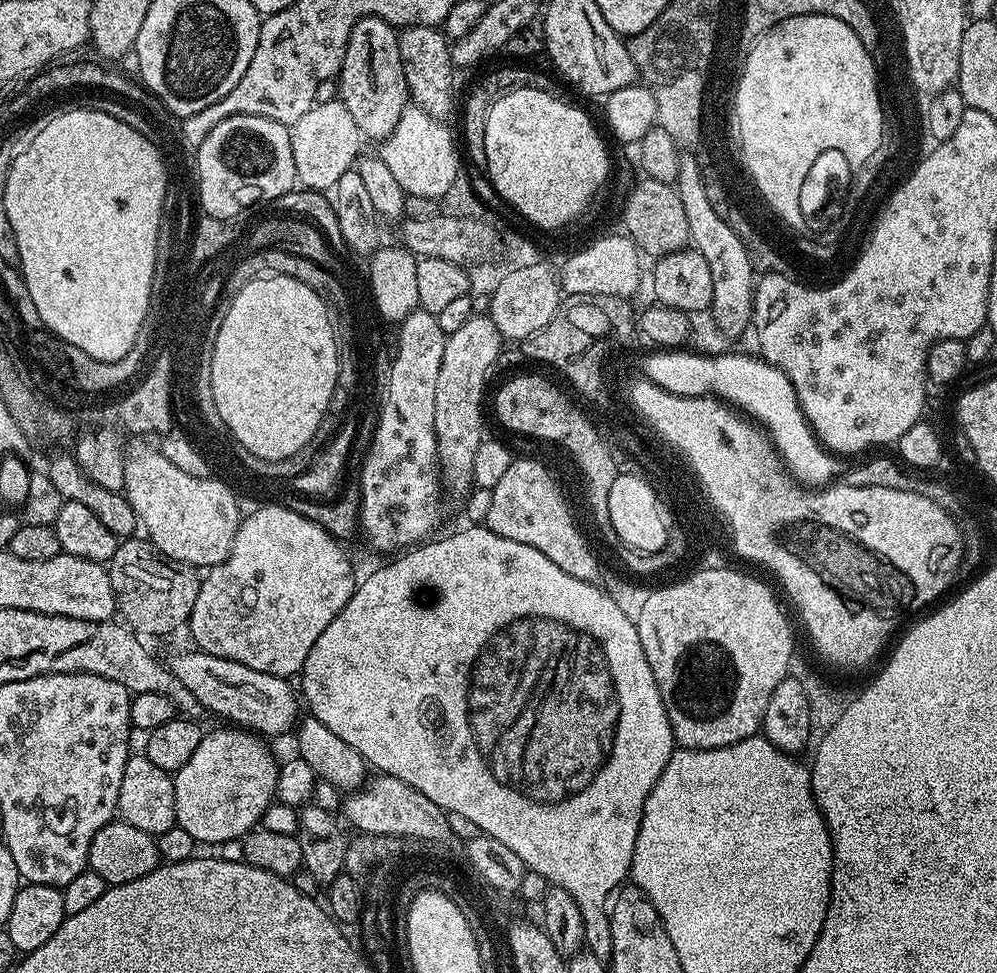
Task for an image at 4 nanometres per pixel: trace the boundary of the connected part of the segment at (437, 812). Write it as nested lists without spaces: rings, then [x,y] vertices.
[[[373,775],[363,788],[347,793],[342,804],[343,812],[345,818],[357,828],[357,833],[371,837],[407,837],[428,844],[444,844],[453,839],[448,813],[430,802],[426,794],[393,776]]]

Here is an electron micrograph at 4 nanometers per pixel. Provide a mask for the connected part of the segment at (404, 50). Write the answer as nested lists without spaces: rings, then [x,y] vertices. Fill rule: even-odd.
[[[410,26],[398,32],[398,54],[402,54],[402,70],[406,74],[406,86],[411,103],[436,120],[447,121],[452,112],[452,51],[450,41],[436,26]]]

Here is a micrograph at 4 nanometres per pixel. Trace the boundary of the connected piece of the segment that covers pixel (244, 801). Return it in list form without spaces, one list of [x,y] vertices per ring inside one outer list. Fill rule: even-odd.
[[[220,726],[213,732],[204,732],[198,750],[190,757],[190,762],[174,774],[174,802],[176,803],[176,822],[190,838],[200,844],[230,842],[243,838],[264,819],[264,812],[276,800],[276,783],[280,773],[278,760],[272,757],[265,741],[259,735],[236,726]]]

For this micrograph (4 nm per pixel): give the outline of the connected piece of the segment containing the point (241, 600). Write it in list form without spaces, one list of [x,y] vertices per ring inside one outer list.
[[[290,506],[256,513],[240,529],[227,558],[203,573],[198,598],[194,598],[194,610],[186,625],[187,631],[192,631],[196,643],[193,645],[206,654],[242,662],[250,670],[262,670],[262,674],[292,678],[303,672],[310,646],[318,642],[322,630],[350,602],[358,583],[347,554],[339,547],[337,537],[310,518],[302,518]]]

